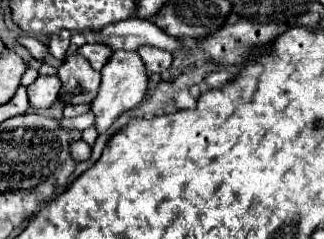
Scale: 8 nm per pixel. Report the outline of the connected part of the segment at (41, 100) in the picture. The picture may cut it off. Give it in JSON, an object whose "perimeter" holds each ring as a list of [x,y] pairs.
{"perimeter":[[[56,75],[52,77],[38,77],[34,85],[28,87],[28,97],[30,97],[30,105],[36,109],[46,109],[52,107],[54,103],[58,103],[58,95],[60,95],[60,79]]]}

